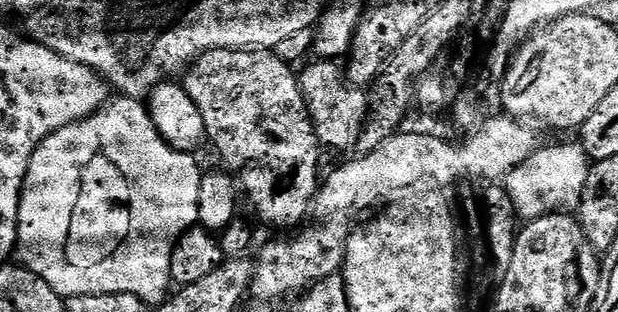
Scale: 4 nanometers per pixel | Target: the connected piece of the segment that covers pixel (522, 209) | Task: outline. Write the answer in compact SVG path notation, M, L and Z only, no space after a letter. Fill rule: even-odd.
M578 142L563 143L560 147L540 146L505 180L505 190L515 206L516 216L523 221L532 221L542 215L567 213L578 208L591 164L592 160L588 159L585 149Z

